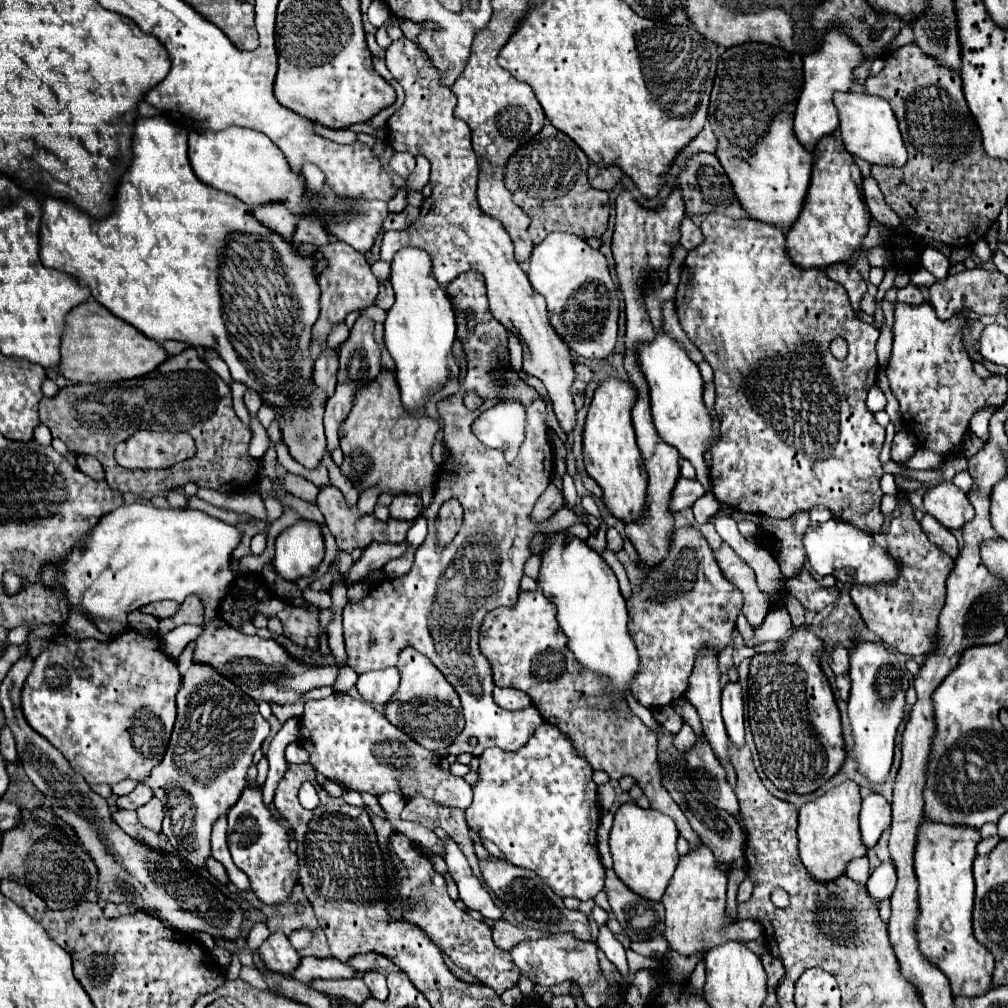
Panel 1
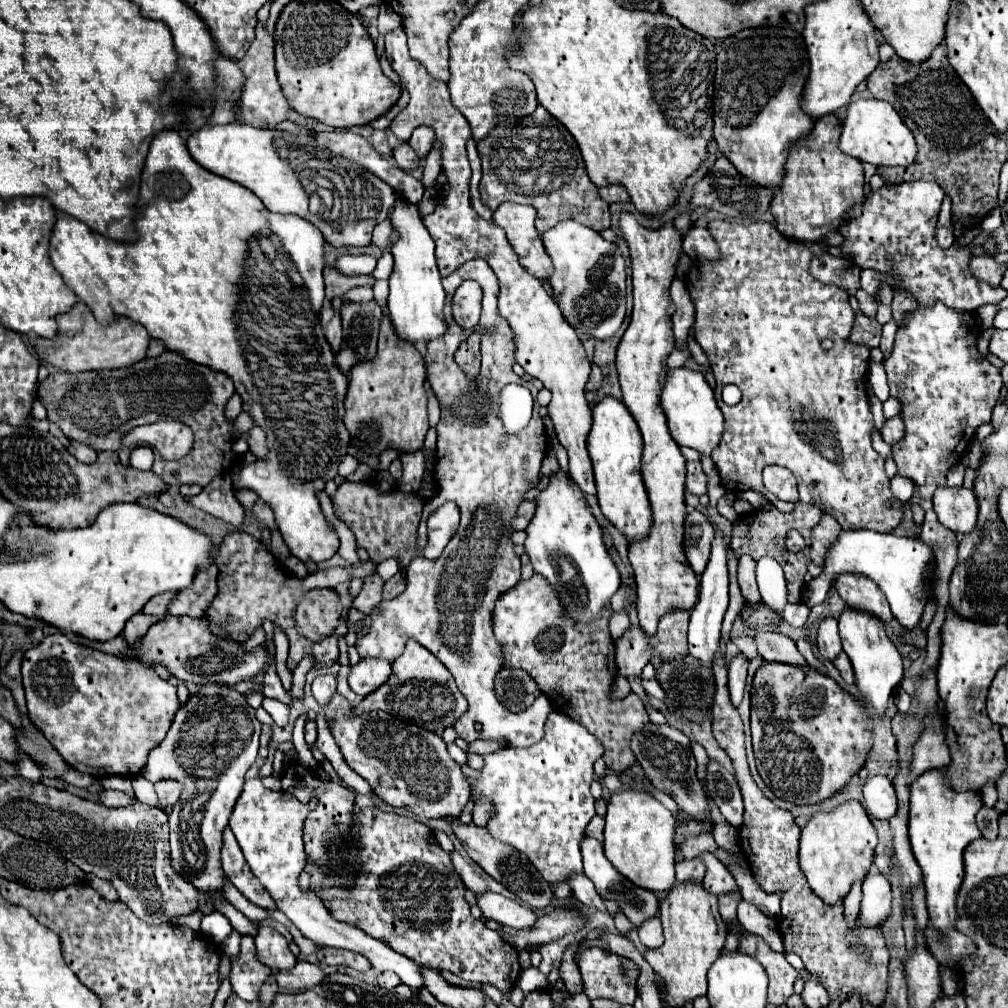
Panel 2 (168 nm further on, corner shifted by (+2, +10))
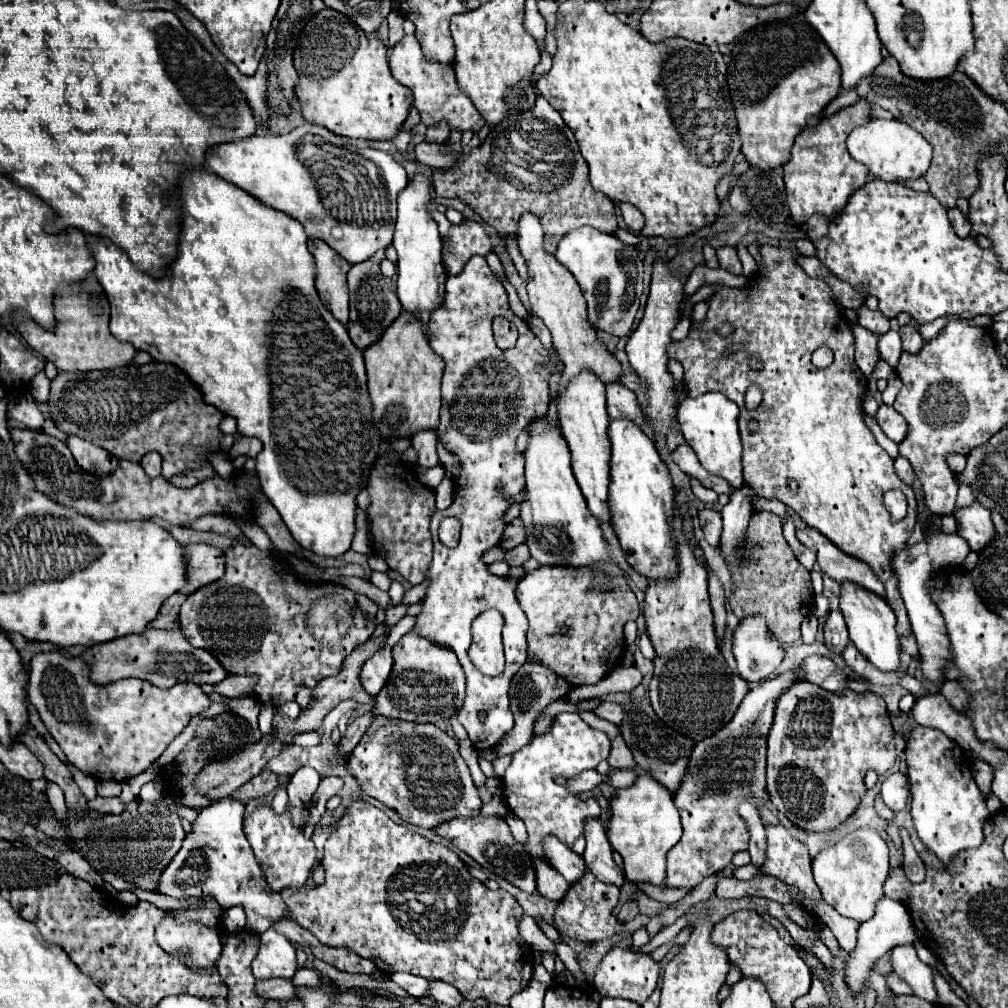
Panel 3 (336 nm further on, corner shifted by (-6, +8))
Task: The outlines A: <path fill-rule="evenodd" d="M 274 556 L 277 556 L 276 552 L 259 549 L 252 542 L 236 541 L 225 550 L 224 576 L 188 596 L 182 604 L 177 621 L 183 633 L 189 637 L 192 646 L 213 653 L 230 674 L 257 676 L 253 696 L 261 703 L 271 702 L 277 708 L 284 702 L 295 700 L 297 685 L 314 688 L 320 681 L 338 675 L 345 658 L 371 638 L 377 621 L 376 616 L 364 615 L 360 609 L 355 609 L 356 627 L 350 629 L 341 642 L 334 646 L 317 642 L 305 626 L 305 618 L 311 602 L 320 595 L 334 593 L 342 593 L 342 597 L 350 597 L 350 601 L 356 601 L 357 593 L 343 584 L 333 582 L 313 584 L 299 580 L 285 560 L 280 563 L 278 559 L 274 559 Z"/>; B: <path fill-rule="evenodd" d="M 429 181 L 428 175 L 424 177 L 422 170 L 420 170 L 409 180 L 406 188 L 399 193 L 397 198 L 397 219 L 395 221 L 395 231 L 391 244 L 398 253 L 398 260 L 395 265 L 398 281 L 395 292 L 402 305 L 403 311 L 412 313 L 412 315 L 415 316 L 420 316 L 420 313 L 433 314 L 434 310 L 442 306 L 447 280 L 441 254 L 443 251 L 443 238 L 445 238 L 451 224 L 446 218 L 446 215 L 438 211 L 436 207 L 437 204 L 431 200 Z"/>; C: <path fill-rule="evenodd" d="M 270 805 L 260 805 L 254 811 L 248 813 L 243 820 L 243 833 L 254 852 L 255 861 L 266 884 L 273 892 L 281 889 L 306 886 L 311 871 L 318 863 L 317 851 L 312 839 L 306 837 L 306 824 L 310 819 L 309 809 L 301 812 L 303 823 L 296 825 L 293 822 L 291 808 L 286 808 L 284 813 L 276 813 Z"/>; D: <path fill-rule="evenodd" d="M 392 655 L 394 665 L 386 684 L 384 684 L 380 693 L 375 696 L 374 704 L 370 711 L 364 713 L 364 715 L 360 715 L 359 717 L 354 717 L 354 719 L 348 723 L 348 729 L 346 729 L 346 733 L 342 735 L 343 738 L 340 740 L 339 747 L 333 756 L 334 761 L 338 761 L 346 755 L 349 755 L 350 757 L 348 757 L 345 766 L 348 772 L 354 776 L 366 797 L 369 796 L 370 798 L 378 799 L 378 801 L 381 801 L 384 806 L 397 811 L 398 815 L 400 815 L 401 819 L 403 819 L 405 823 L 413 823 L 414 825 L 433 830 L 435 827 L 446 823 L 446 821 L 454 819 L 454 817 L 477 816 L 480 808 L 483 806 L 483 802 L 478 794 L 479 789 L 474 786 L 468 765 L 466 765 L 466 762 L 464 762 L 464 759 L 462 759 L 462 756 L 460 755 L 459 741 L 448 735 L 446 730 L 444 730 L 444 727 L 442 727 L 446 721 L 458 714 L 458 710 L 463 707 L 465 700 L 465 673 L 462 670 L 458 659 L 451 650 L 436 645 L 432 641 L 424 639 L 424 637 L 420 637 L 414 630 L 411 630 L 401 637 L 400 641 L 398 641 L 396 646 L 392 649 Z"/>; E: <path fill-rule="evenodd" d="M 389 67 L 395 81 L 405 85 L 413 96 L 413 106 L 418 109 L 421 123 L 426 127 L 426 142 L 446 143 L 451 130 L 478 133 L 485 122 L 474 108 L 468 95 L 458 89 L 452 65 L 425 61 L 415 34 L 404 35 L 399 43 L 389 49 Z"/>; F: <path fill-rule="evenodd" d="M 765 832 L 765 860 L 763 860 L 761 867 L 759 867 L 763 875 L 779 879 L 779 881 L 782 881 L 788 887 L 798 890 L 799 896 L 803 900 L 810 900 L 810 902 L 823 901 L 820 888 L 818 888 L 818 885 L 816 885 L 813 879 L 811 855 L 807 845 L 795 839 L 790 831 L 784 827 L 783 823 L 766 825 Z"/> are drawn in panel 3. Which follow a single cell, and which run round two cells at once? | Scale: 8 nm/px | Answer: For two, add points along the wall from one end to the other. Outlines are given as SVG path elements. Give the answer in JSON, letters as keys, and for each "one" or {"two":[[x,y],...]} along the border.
{"A":"one","B":{"two":[[430,199],[426,203],[426,210],[437,225],[439,235],[442,238]]},"C":"one","D":{"two":[[441,726],[432,722],[414,722],[379,715],[367,726],[349,754]]},"E":{"two":[[427,127],[442,120],[450,130]]},"F":"one"}

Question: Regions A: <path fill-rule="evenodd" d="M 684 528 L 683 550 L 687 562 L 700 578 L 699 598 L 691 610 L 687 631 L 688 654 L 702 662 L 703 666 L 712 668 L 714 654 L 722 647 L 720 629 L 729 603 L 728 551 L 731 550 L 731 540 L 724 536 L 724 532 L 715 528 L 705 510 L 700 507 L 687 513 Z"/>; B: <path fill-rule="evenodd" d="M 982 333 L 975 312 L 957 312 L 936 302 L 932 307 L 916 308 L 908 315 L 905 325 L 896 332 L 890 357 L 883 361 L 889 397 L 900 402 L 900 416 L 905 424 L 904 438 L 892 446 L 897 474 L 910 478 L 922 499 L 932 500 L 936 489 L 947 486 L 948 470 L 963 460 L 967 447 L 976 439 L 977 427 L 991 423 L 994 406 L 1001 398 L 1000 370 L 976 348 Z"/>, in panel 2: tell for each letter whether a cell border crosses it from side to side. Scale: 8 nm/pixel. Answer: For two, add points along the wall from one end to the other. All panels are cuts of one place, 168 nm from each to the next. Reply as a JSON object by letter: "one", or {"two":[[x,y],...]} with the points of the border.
{"A":{"two":[[715,528],[709,558],[700,576]]},"B":"one"}

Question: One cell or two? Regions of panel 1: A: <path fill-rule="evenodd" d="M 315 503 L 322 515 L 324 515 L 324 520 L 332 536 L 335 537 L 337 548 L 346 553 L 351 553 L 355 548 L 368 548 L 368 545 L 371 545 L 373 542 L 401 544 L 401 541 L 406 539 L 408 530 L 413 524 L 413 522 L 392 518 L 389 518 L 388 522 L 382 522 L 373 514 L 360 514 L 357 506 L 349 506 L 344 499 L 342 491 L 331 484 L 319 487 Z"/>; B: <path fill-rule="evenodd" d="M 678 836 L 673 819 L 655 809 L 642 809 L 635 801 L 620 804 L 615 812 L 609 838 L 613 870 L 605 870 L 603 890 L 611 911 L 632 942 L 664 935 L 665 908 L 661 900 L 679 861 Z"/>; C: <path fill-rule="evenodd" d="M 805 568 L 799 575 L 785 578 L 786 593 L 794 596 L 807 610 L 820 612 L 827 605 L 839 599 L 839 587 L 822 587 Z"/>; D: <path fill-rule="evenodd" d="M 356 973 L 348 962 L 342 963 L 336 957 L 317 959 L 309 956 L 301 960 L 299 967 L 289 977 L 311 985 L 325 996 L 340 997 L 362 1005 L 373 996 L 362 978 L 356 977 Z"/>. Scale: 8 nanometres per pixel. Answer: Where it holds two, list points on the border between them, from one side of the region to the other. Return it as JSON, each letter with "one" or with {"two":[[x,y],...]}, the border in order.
{"A":"one","B":{"two":[[613,870],[636,893],[650,900],[660,902]]},"C":"one","D":{"two":[[355,977],[336,979],[316,978],[311,984]]}}

